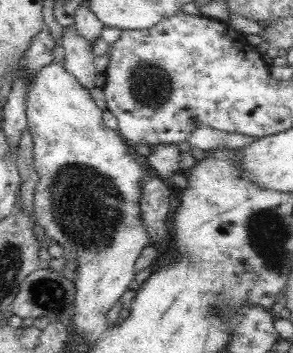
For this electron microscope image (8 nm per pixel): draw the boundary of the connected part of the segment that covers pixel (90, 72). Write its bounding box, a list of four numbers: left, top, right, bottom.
[62,26,98,89]

